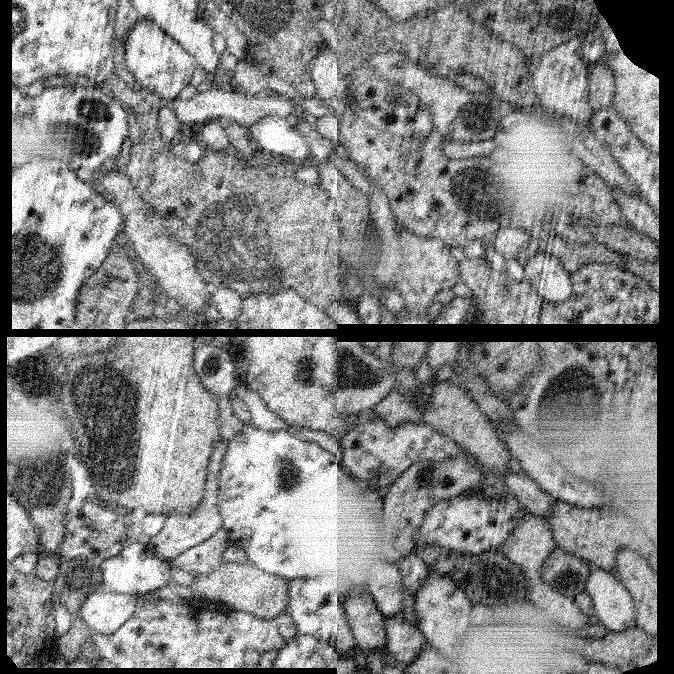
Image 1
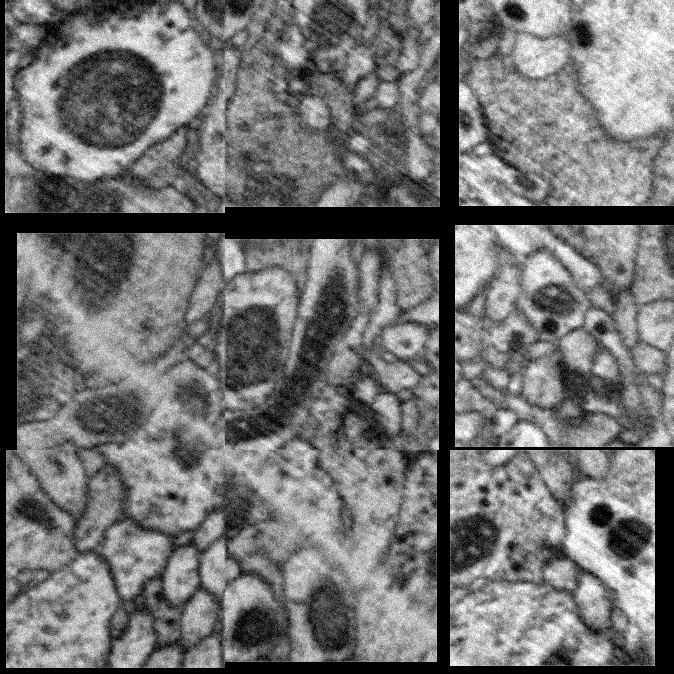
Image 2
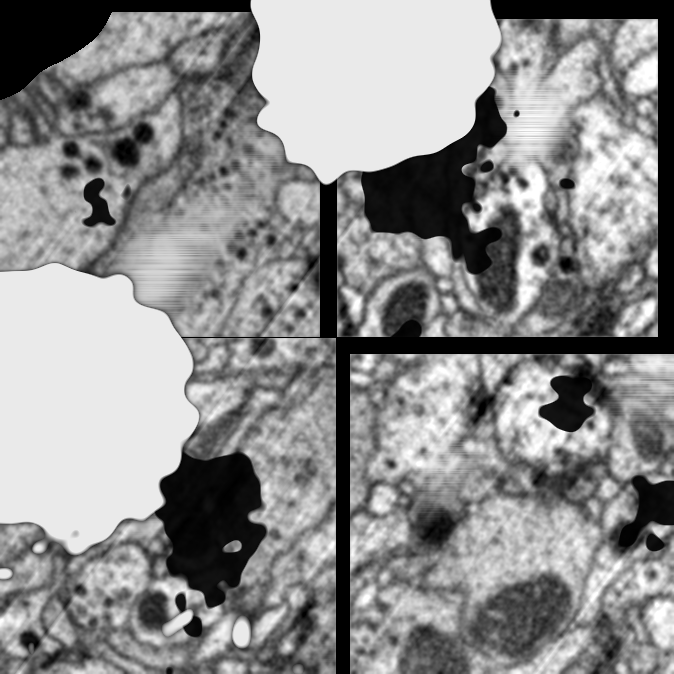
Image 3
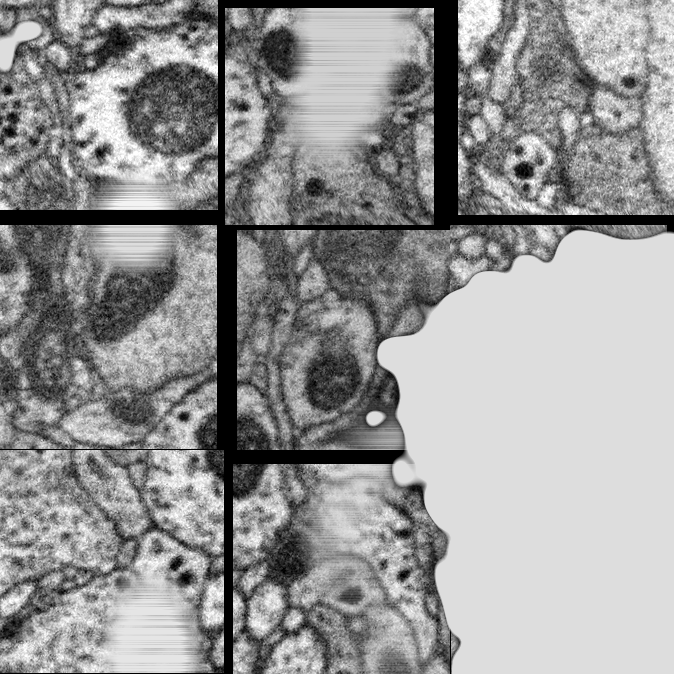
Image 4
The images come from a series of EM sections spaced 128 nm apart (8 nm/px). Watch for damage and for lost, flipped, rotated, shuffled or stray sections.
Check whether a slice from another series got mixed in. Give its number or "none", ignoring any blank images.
none

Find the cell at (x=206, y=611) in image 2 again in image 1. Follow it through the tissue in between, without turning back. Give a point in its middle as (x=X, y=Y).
(x=405, y=641)

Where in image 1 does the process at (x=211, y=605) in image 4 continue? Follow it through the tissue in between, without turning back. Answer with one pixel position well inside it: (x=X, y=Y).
(x=367, y=620)

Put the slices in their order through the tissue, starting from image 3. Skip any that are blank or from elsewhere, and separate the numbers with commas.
3, 1, 4, 2

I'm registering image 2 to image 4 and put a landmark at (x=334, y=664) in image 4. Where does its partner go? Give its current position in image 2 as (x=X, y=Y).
(x=270, y=628)

